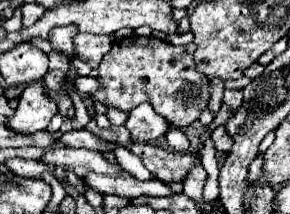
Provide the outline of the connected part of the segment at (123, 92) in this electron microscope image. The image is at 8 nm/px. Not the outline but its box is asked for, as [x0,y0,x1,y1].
[91,36,211,128]

